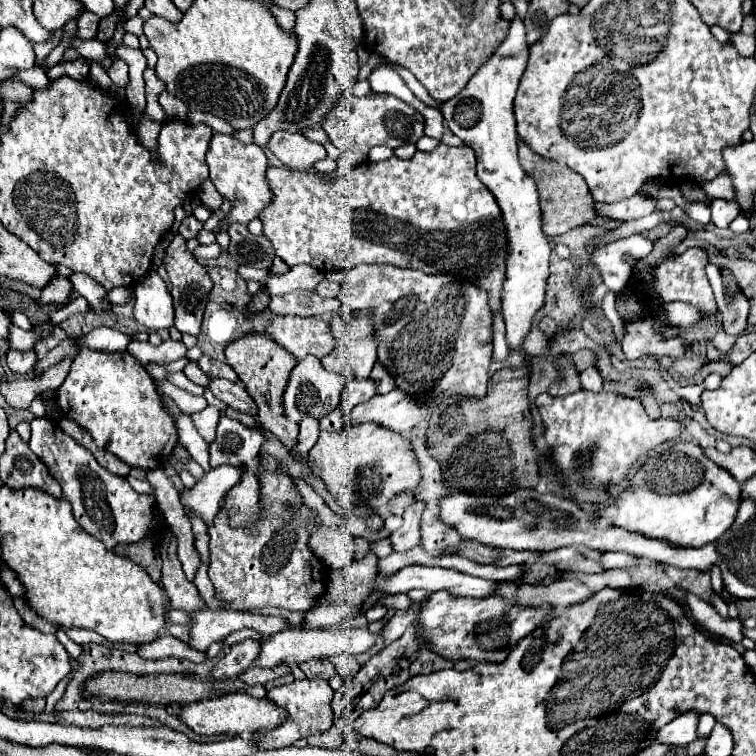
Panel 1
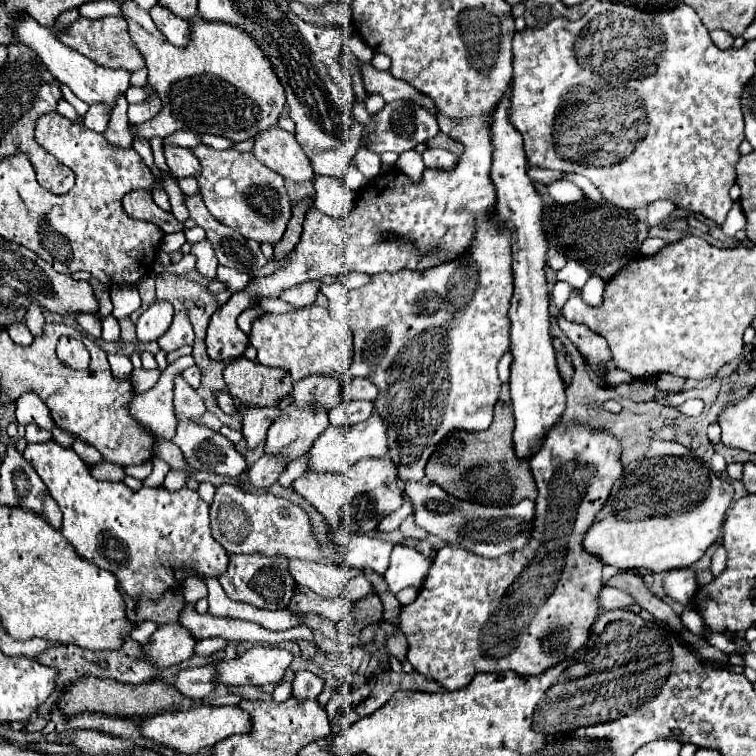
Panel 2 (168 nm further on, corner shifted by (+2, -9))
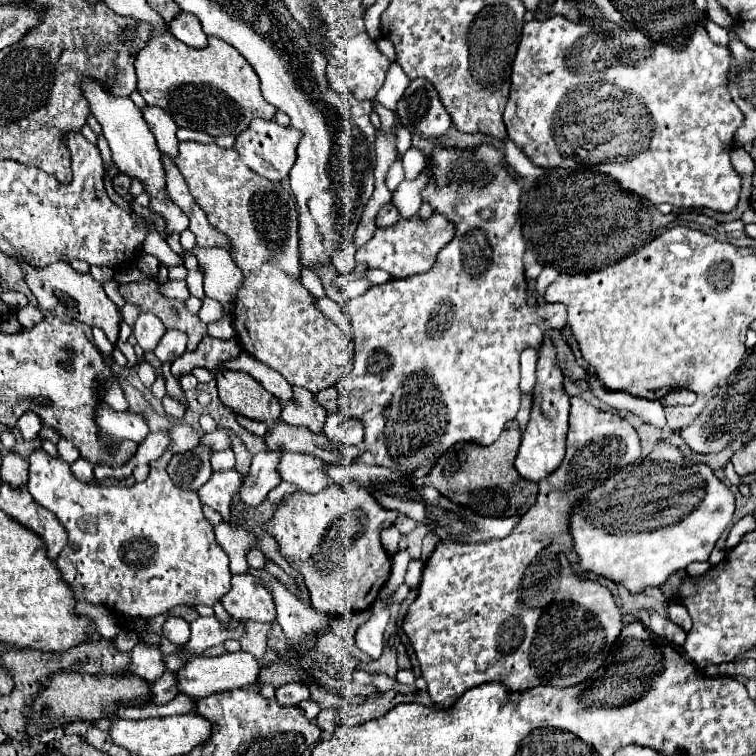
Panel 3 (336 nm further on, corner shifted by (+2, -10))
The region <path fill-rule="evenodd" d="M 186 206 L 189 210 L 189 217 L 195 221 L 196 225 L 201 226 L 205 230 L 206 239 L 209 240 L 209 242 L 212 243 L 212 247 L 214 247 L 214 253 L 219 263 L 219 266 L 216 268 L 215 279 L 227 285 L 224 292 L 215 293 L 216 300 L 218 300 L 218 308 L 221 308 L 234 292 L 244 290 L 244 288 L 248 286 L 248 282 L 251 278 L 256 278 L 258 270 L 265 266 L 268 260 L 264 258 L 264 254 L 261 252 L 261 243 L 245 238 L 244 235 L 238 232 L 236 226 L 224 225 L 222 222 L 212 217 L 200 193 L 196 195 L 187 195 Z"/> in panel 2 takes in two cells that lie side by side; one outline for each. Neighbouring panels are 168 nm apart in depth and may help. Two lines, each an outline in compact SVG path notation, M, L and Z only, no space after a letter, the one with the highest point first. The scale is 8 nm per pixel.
M200 193L187 195L186 206L189 217L205 230L206 239L212 243L218 263L256 278L258 270L268 262L261 252L261 243L245 238L236 226L224 225L212 217Z
M219 264L216 269L215 279L227 285L224 292L215 293L216 300L218 300L218 308L221 308L234 292L240 292L240 290L244 290L244 288L248 286L251 277L249 274L246 274L246 272L239 272L238 270L227 268L221 264Z

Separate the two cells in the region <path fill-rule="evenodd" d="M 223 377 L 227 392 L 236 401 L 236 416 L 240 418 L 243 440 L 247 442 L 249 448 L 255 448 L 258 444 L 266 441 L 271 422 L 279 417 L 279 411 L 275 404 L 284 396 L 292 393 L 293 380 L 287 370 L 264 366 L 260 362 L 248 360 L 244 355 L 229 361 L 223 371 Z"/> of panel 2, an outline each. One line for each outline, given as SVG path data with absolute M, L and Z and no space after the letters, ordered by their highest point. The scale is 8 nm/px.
M244 355L229 361L223 377L227 392L236 403L245 406L275 407L293 389L293 380L287 370L264 366Z
M235 405L236 416L240 418L240 429L249 448L255 448L265 442L271 422L279 417L276 407Z

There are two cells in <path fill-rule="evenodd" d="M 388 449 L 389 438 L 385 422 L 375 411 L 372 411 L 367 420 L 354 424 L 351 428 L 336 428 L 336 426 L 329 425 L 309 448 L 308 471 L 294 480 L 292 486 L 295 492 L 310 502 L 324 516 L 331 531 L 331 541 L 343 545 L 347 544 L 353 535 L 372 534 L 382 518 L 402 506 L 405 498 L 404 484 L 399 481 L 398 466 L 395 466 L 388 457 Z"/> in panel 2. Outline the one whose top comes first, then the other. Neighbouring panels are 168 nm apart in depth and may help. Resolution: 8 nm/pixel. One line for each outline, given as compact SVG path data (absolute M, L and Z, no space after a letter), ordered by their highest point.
M372 411L367 420L354 424L351 428L336 428L329 425L326 430L323 430L314 441L314 445L309 448L308 471L346 473L362 458L387 456L388 449L389 438L385 422L378 412Z
M368 457L358 460L346 473L304 472L293 482L293 488L324 516L331 531L331 541L347 544L350 537L361 533L372 534L378 523L402 504L404 484L398 477L398 466L391 458Z

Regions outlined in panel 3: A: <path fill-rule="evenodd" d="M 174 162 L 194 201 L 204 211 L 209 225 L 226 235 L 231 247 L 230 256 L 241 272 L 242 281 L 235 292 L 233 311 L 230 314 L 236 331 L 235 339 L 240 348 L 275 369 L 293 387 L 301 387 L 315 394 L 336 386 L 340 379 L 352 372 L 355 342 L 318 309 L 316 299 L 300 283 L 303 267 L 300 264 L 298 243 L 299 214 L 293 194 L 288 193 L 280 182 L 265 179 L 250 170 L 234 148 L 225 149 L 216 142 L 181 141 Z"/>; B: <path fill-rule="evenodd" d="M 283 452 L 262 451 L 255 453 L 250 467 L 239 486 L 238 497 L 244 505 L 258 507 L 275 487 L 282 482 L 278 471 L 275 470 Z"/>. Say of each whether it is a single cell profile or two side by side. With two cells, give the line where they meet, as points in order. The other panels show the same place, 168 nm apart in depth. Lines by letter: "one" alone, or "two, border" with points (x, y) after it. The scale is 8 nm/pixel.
A: one
B: one

